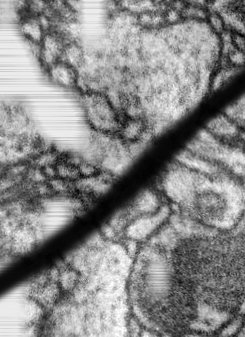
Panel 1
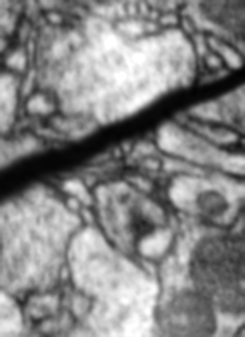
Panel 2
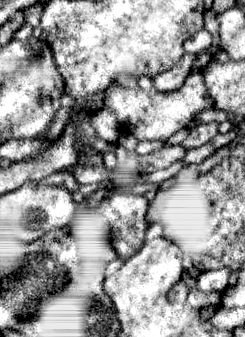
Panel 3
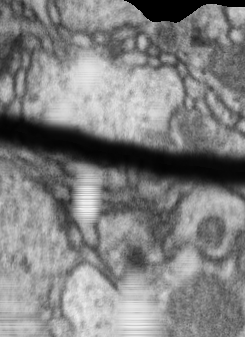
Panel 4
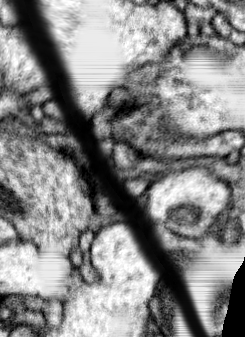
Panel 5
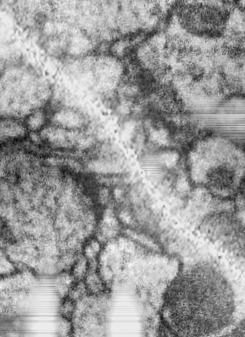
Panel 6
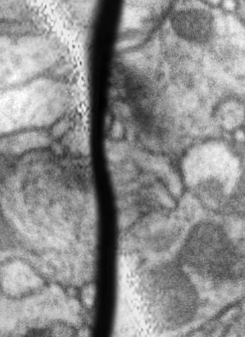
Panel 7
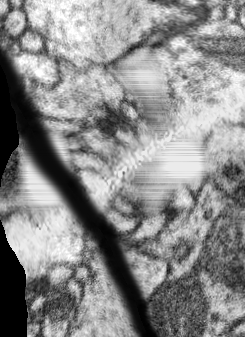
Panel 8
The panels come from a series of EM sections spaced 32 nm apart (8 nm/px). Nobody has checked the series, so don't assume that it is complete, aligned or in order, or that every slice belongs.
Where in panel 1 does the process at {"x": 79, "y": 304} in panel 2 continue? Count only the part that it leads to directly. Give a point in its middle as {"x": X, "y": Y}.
{"x": 68, "y": 279}

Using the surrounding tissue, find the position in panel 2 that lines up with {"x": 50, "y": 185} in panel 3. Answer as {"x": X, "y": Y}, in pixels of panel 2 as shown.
{"x": 189, "y": 171}

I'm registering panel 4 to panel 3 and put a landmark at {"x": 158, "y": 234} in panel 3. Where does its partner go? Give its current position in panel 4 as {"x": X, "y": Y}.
{"x": 84, "y": 257}

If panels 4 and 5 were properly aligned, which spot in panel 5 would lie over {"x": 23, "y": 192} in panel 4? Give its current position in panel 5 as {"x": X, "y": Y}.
{"x": 46, "y": 163}

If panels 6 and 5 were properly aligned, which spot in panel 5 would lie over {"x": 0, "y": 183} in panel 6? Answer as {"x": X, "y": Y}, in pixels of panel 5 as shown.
{"x": 2, "y": 159}

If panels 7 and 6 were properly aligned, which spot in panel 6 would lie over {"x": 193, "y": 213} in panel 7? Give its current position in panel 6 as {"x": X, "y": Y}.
{"x": 202, "y": 204}

